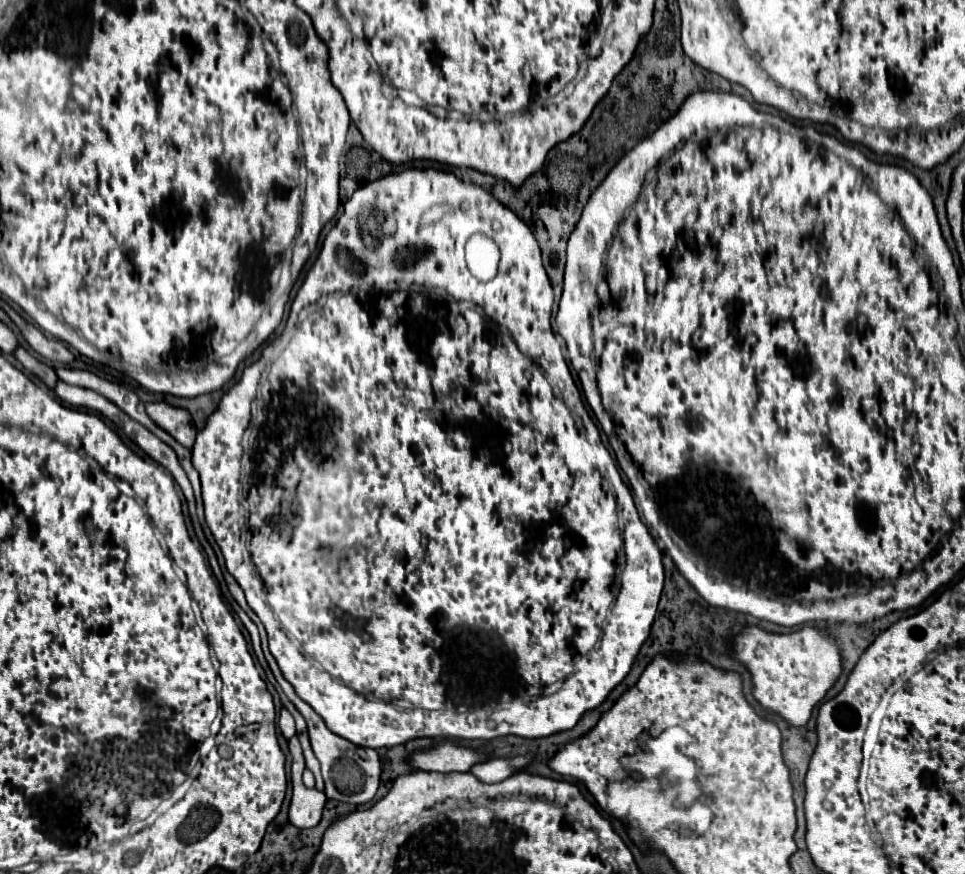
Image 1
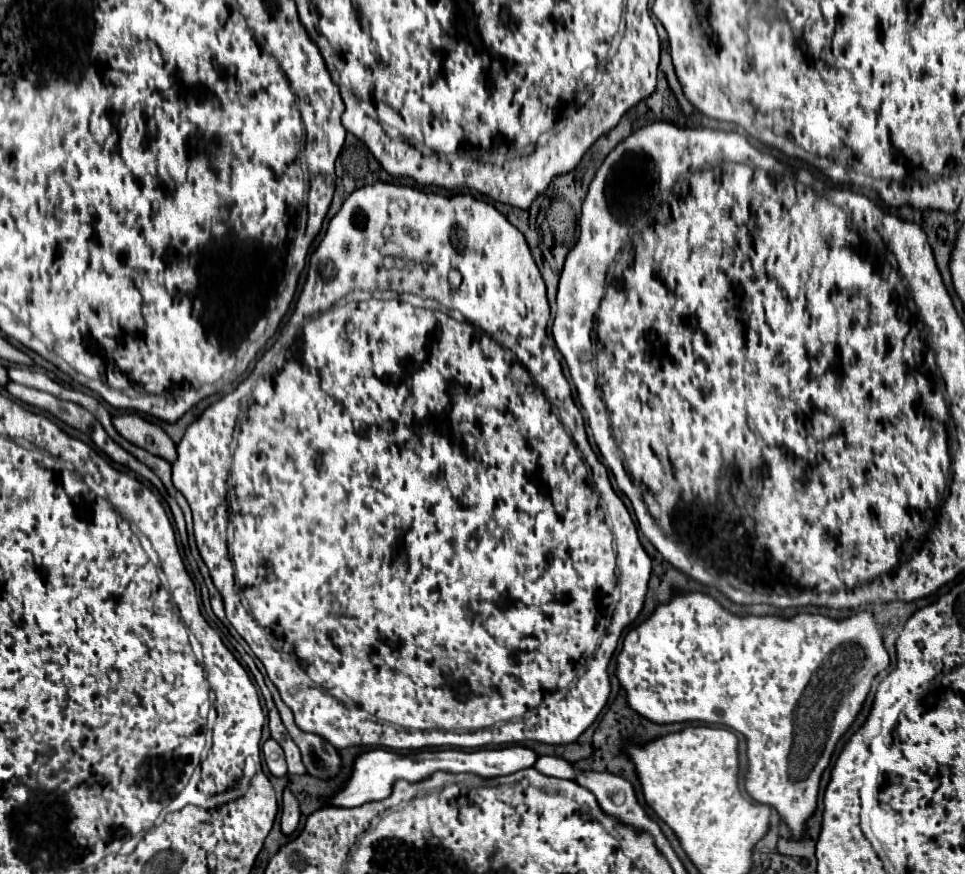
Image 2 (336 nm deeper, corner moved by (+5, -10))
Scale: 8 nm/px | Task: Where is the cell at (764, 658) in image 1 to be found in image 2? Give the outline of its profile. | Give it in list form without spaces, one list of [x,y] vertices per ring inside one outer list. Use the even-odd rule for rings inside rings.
[[[686,593],[656,607],[644,623],[626,635],[616,675],[628,693],[628,705],[654,723],[722,723],[746,735],[746,791],[758,803],[774,807],[788,823],[794,839],[800,839],[806,819],[816,809],[820,775],[830,763],[836,741],[858,715],[870,691],[872,677],[886,669],[888,663],[882,633],[868,611],[842,621],[806,613],[792,619],[738,617],[706,593]]]

